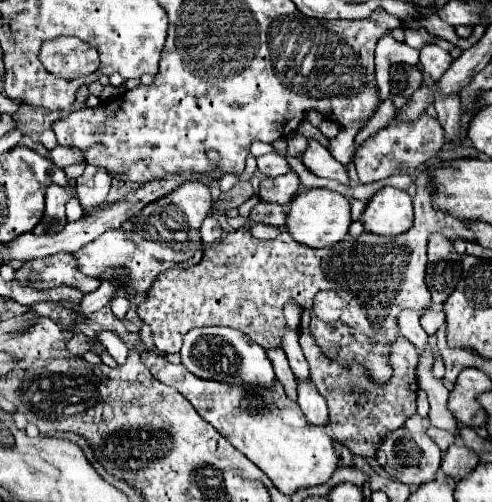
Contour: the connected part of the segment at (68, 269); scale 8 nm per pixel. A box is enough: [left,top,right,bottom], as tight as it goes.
[16,252,100,292]

